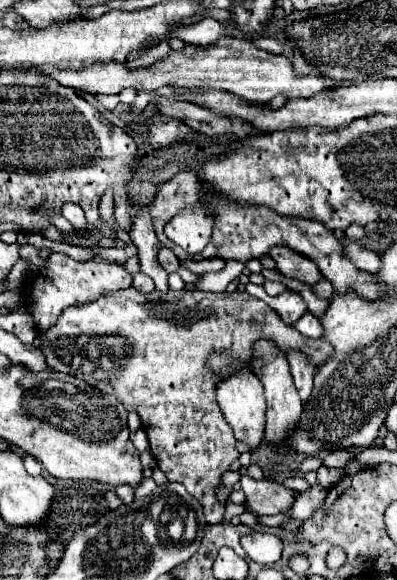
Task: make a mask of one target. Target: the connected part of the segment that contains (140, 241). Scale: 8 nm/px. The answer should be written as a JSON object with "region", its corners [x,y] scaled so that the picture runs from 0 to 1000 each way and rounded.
{"region":[[[350,367],[330,378],[330,391],[325,391],[325,405],[335,422],[350,429],[350,447],[355,447],[355,467],[370,471],[375,478],[385,478],[390,495],[401,502],[426,502],[421,491],[421,471],[401,460],[395,453],[395,433],[401,433],[401,412],[390,405],[385,395],[385,378],[375,374],[375,367]]]}

